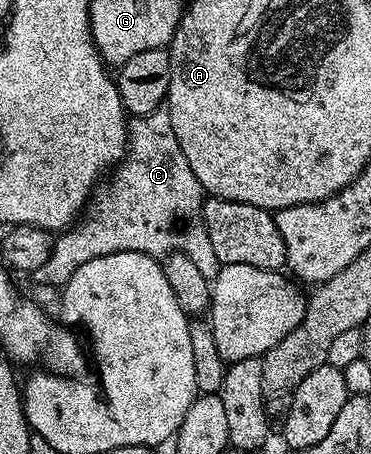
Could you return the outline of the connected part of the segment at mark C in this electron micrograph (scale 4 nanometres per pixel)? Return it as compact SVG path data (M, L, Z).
M166 108L132 117L128 121L127 153L123 155L122 162L110 171L109 177L111 179L107 183L104 181L96 185L78 221L54 239L50 256L41 268L32 271L31 278L39 284L61 288L69 276L81 268L81 264L89 264L89 260L97 260L97 256L109 256L113 252L126 250L152 256L178 252L193 260L201 276L214 280L219 275L221 263L217 260L217 252L213 252L213 243L210 242L209 232L203 223L205 191L197 176L193 176L189 160L185 160L185 152L181 152L181 144L177 144L177 136L173 136L173 120L169 120Z

